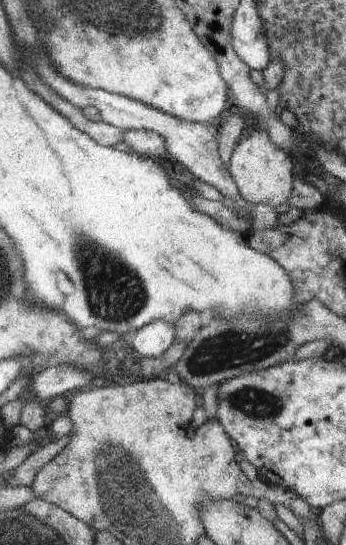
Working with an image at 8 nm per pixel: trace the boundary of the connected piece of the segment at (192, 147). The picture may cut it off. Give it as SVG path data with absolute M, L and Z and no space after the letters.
M36 48L36 69L37 74L41 77L41 80L52 88L57 94L60 94L65 100L68 100L73 106L80 108L81 110L86 106L93 106L97 108L101 113L102 120L107 124L118 128L119 130L130 131L133 129L141 129L144 131L151 131L160 134L164 138L164 144L166 145L166 156L172 160L179 161L185 168L196 176L197 179L211 184L213 188L217 188L223 195L223 198L227 200L229 207L233 212L236 212L239 216L252 220L251 214L245 208L244 198L241 196L235 181L232 179L231 173L224 167L220 152L218 151L218 140L216 137L216 131L213 126L209 126L201 123L189 122L177 118L173 115L161 112L159 109L147 106L146 104L137 102L136 100L116 95L101 89L92 89L80 84L75 84L54 69L54 66L50 63L48 57L44 54L42 48Z

